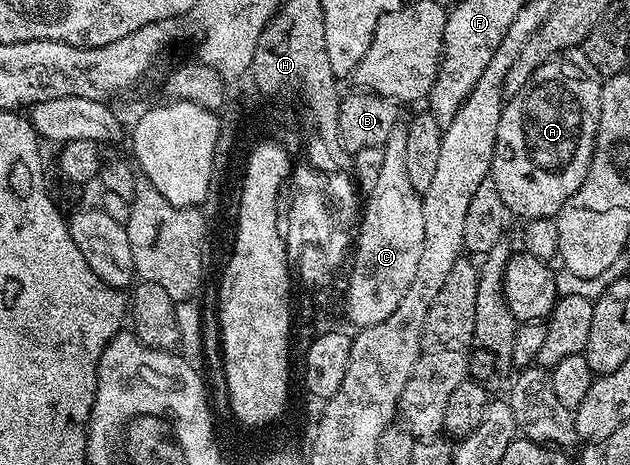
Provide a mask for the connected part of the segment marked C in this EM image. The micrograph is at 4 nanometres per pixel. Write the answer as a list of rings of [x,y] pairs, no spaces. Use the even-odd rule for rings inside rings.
[[[399,125],[385,143],[383,169],[375,189],[367,193],[365,212],[359,221],[365,224],[361,254],[357,254],[357,271],[350,277],[343,304],[344,317],[353,316],[365,327],[387,321],[391,313],[403,301],[403,293],[415,281],[415,269],[419,265],[419,253],[423,253],[423,205],[422,192],[415,190],[407,178],[407,133]]]

